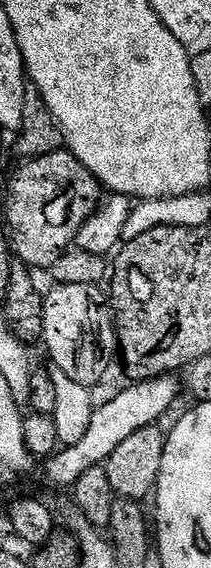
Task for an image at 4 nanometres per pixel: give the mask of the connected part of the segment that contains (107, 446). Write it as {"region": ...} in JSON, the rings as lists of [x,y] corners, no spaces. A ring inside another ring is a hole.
{"region":[[[173,376],[147,378],[136,384],[129,384],[133,386],[119,391],[114,398],[107,399],[102,406],[100,403],[93,411],[91,424],[87,427],[83,440],[79,440],[79,444],[74,446],[58,449],[57,453],[44,463],[45,474],[49,477],[50,484],[72,488],[79,480],[79,476],[87,472],[87,468],[95,468],[105,463],[111,452],[115,452],[115,448],[119,448],[119,444],[127,440],[127,436],[139,432],[139,428],[160,423],[162,421],[160,418],[172,408],[173,401],[177,398],[175,379],[176,377]]]}

